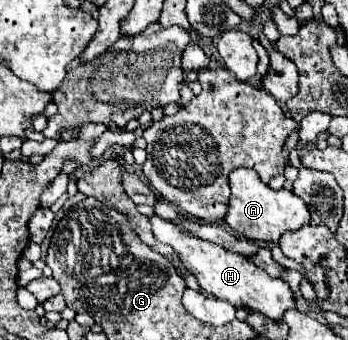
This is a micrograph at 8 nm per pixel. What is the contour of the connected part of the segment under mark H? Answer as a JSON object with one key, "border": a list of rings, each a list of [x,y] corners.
{"border":[[[152,215],[150,223],[152,223],[154,237],[160,243],[168,243],[176,251],[176,255],[180,257],[184,267],[198,279],[198,285],[206,293],[212,293],[218,299],[230,301],[234,307],[246,305],[246,307],[250,307],[250,311],[260,311],[272,321],[280,321],[286,309],[296,307],[294,295],[292,295],[288,283],[282,279],[270,277],[266,271],[256,267],[248,257],[230,253],[224,247],[218,247],[216,243],[210,243],[206,239],[198,239],[196,235],[190,235],[190,231],[182,231],[182,227],[178,227],[176,223],[172,223],[168,219],[162,219],[158,215]]]}

